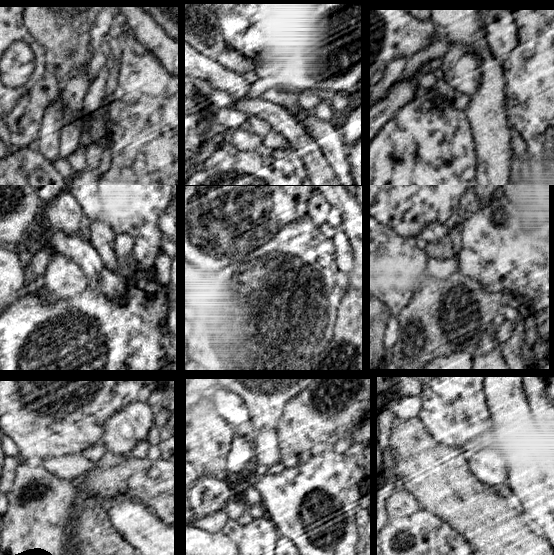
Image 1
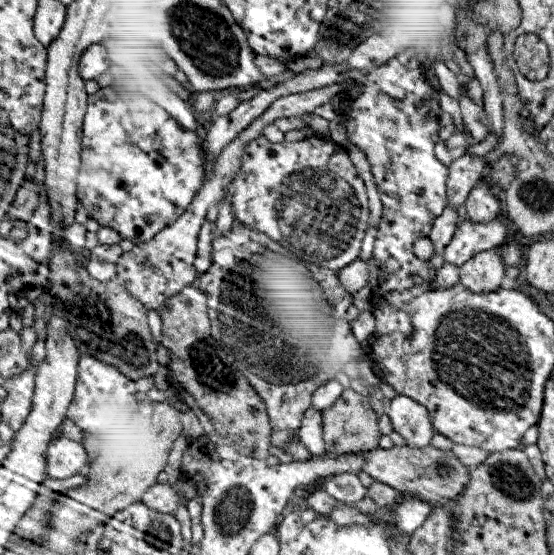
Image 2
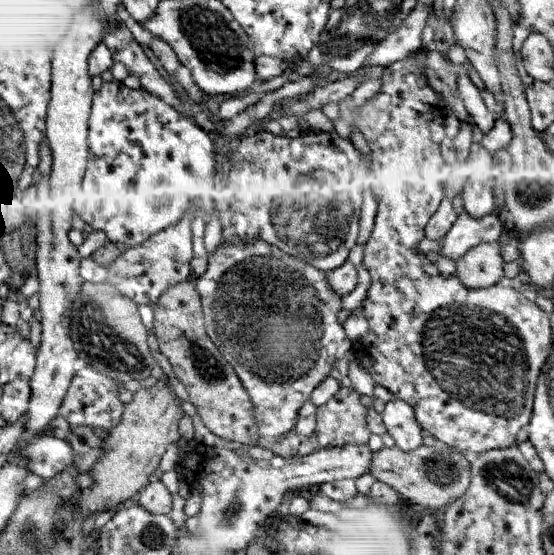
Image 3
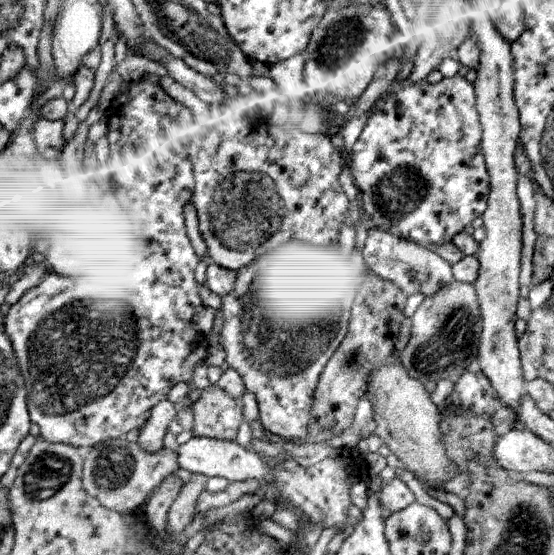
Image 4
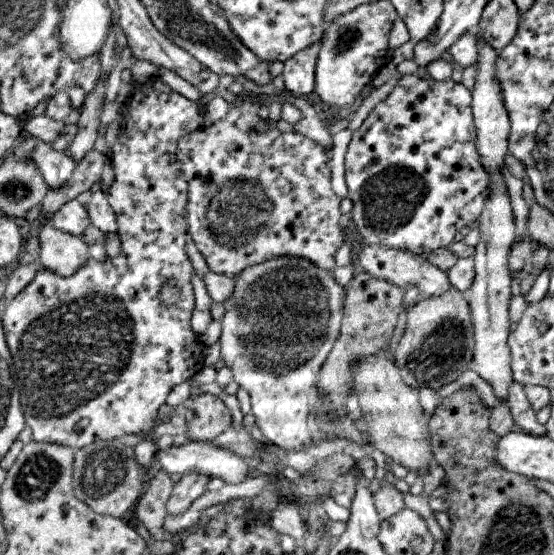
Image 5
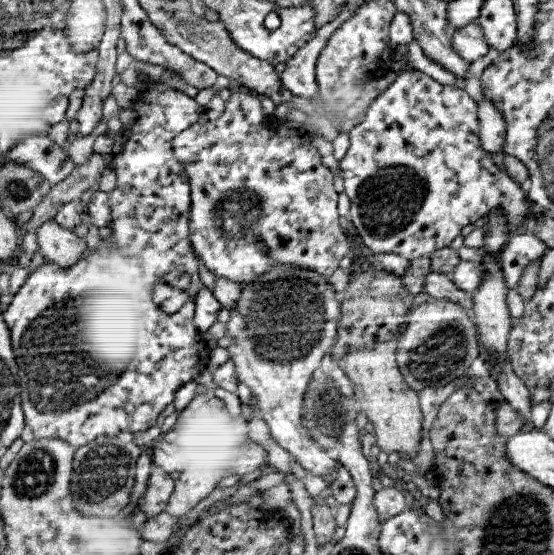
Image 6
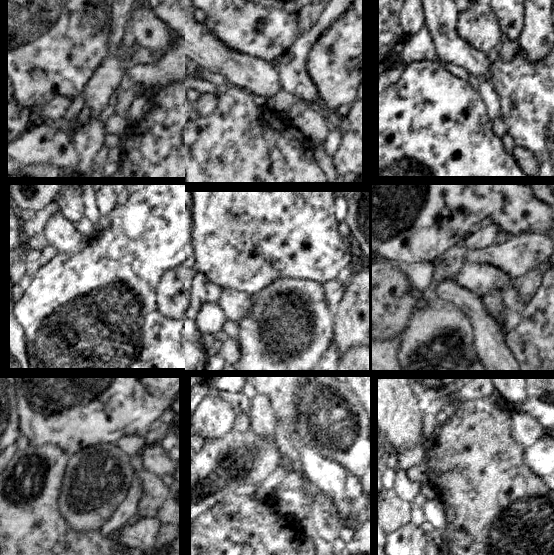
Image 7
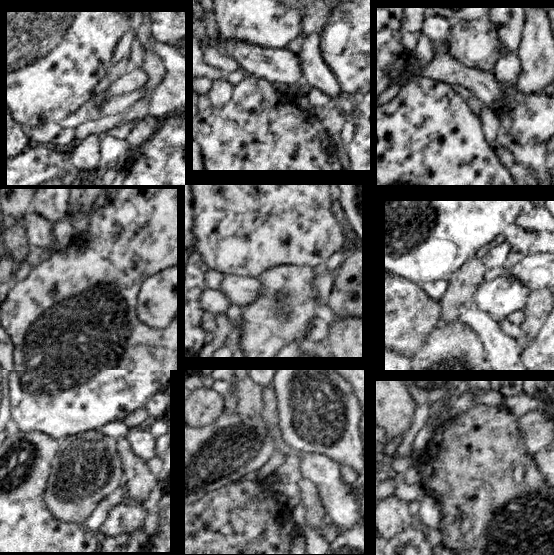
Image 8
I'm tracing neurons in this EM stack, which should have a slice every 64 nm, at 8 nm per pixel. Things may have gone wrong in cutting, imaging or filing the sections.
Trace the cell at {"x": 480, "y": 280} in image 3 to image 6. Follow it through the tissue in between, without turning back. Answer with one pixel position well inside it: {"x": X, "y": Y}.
{"x": 61, "y": 247}

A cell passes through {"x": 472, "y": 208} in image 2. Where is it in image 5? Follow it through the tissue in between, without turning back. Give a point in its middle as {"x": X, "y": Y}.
{"x": 58, "y": 168}

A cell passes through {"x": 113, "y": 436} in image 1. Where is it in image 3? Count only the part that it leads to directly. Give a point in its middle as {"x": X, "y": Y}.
{"x": 397, "y": 418}

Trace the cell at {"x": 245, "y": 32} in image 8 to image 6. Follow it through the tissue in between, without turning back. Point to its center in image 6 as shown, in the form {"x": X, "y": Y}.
{"x": 244, "y": 15}

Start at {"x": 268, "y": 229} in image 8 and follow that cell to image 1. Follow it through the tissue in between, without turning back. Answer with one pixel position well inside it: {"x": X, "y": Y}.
{"x": 237, "y": 199}

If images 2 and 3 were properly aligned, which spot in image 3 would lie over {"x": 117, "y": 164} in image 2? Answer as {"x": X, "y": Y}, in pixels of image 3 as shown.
{"x": 122, "y": 164}

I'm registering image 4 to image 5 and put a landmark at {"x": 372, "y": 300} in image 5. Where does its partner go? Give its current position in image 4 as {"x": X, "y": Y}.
{"x": 380, "y": 297}

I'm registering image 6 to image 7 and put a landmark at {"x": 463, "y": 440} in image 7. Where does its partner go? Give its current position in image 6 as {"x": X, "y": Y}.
{"x": 455, "y": 432}

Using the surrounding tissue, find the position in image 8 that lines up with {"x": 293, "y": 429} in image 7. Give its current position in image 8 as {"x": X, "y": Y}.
{"x": 281, "y": 421}

